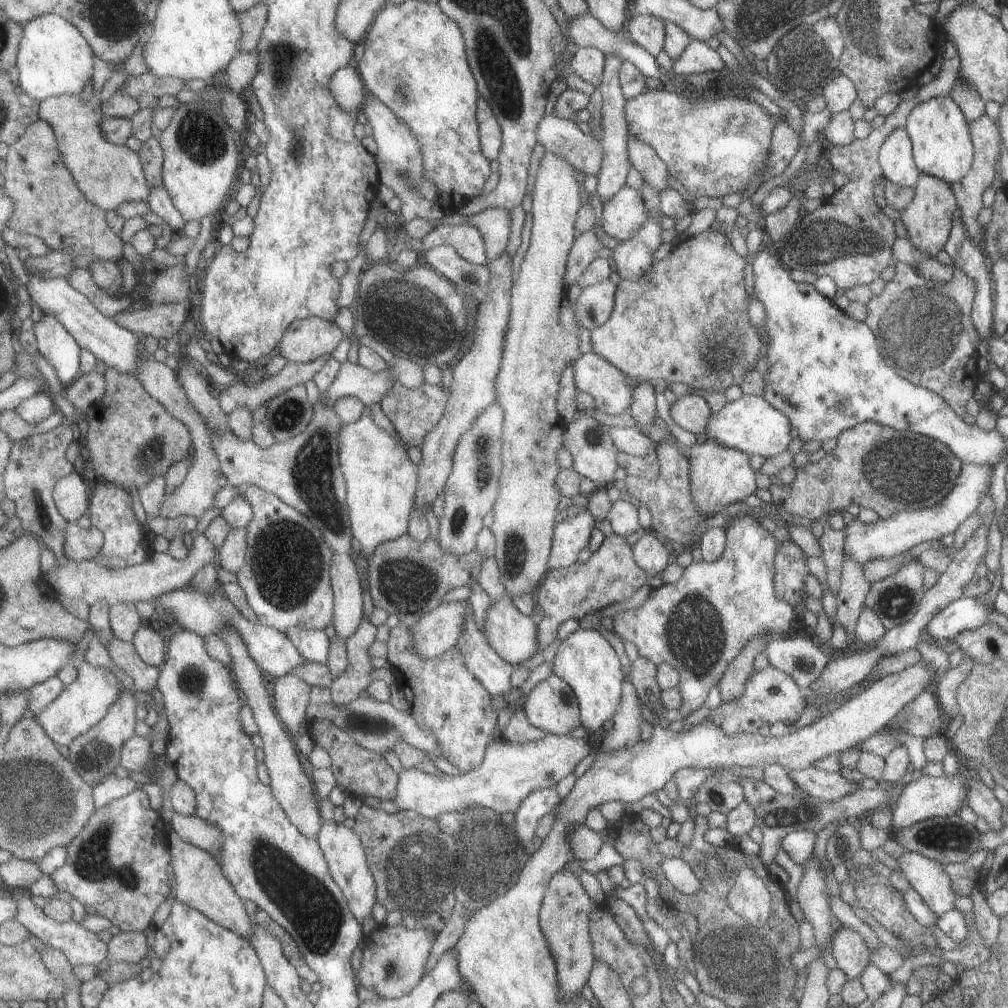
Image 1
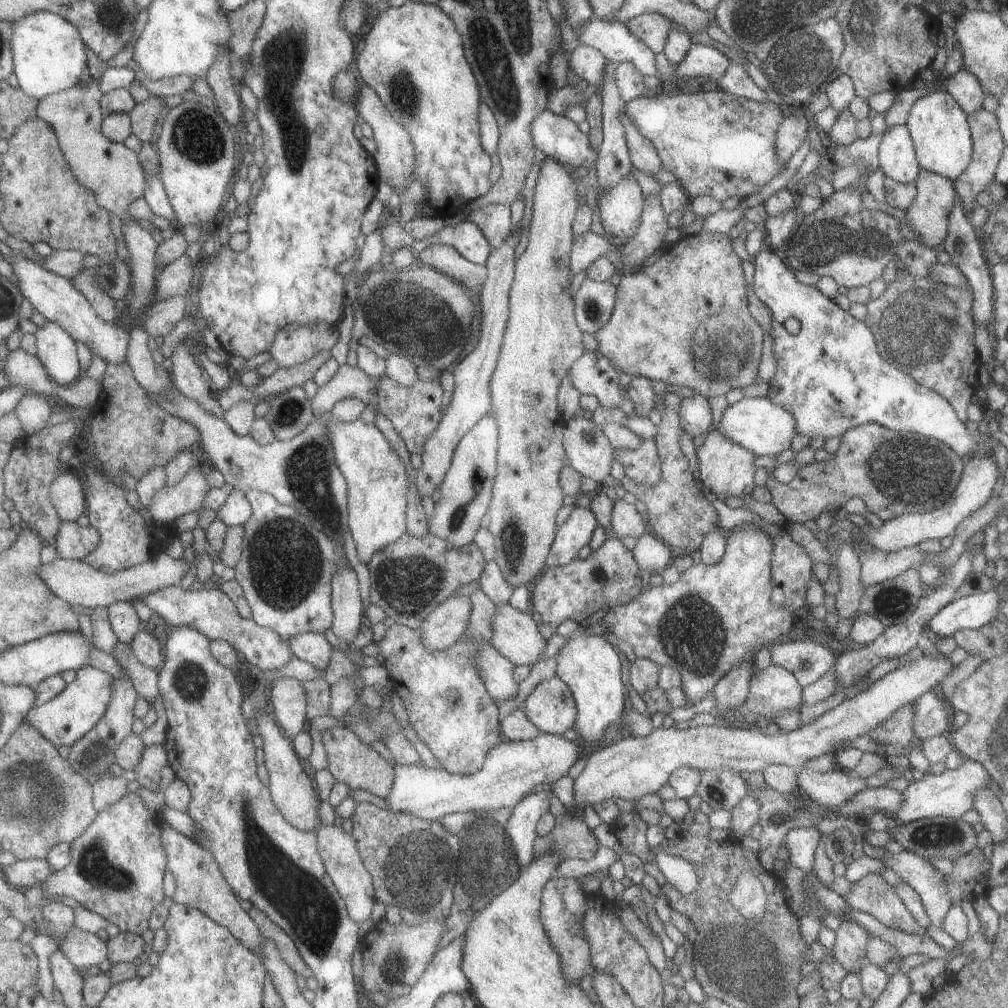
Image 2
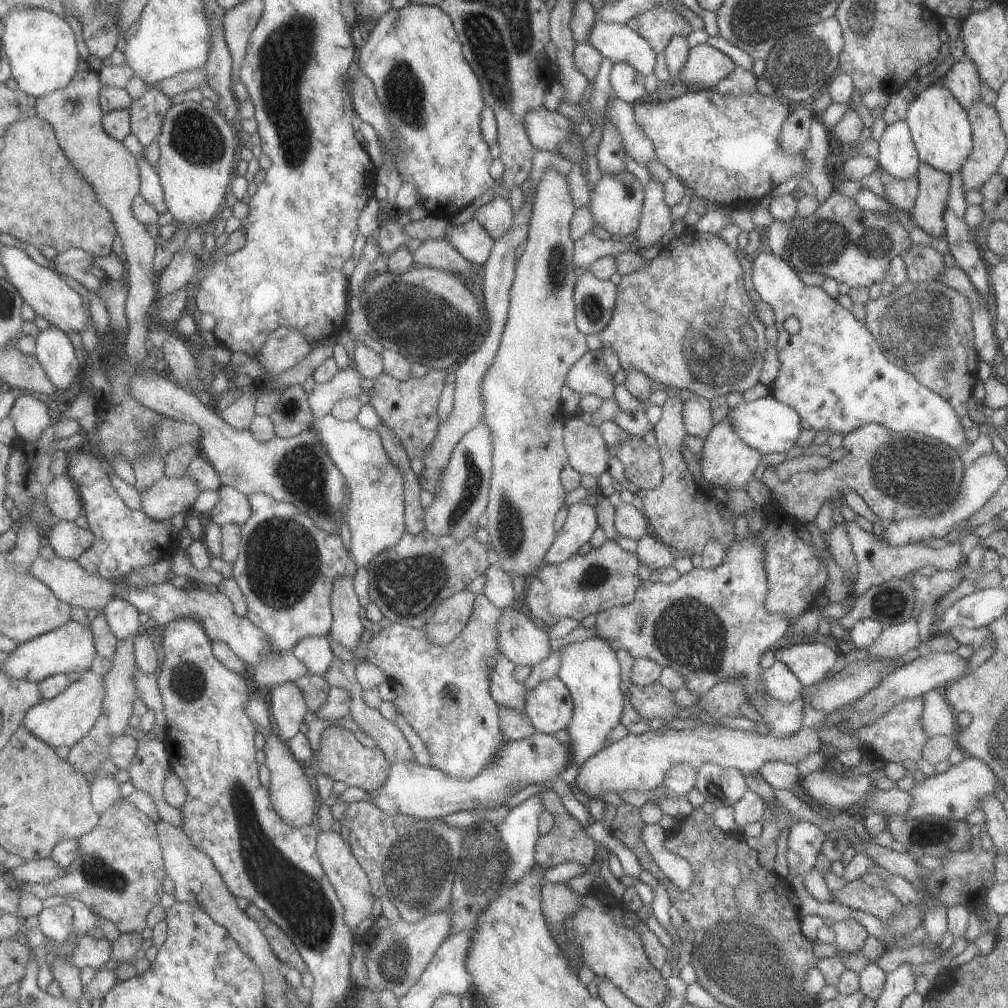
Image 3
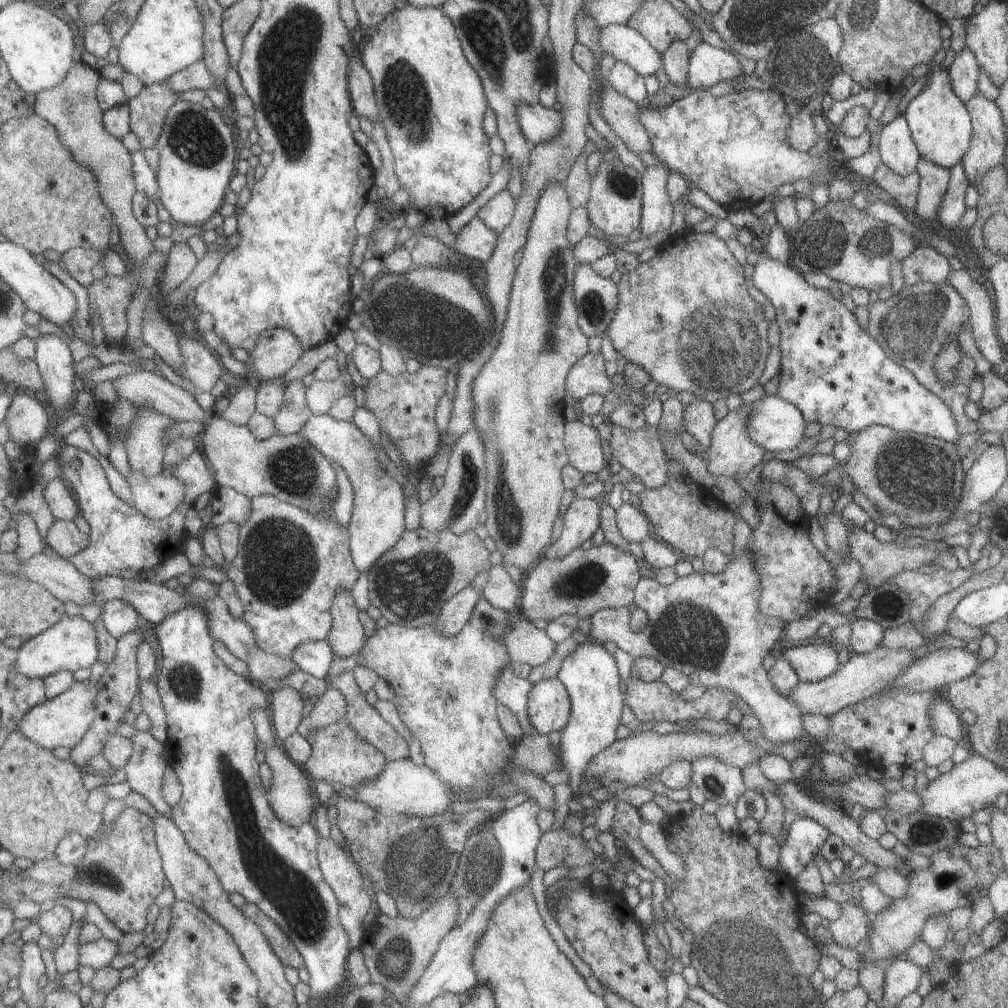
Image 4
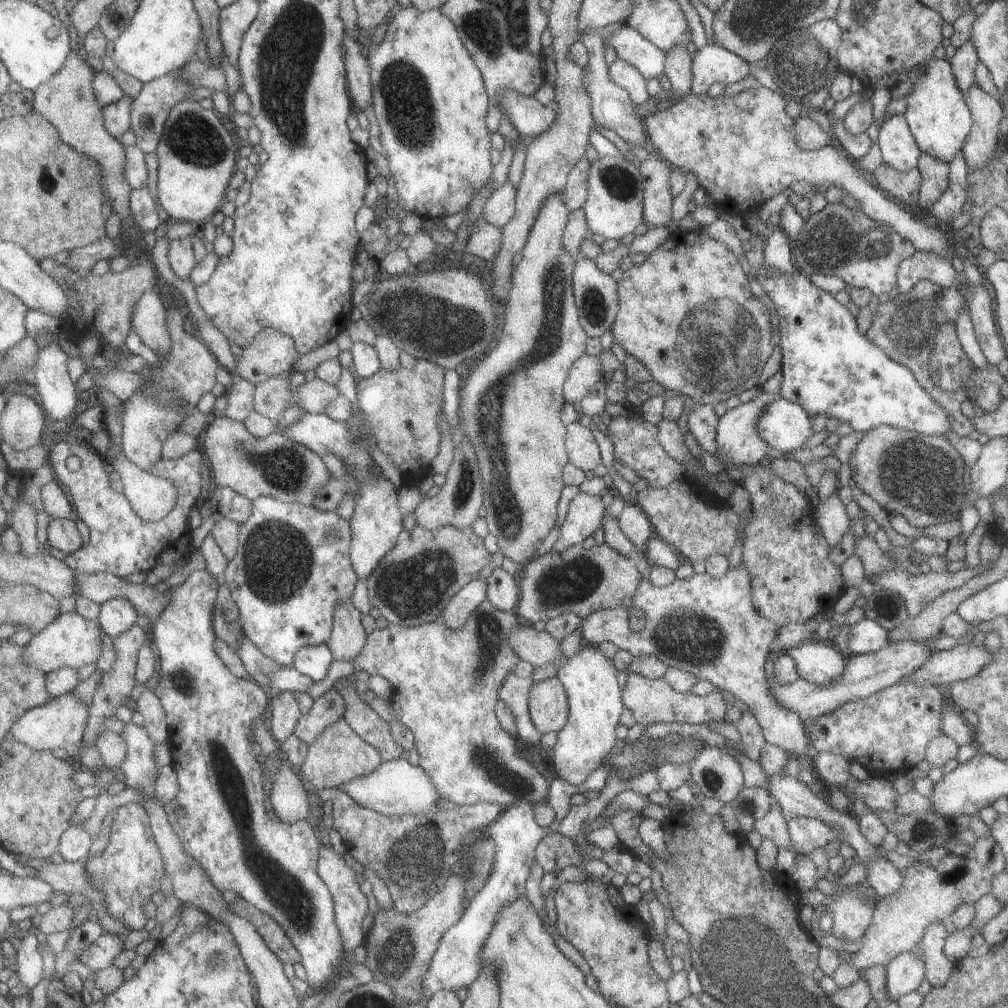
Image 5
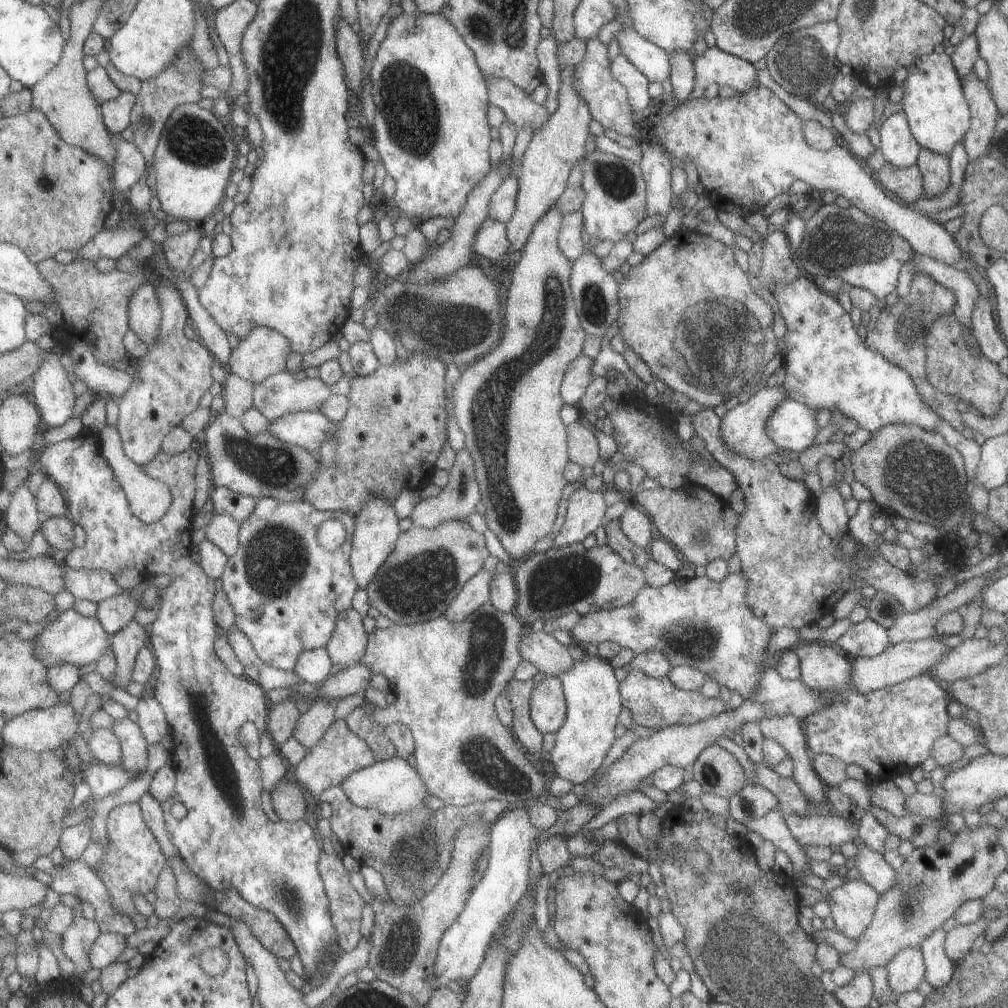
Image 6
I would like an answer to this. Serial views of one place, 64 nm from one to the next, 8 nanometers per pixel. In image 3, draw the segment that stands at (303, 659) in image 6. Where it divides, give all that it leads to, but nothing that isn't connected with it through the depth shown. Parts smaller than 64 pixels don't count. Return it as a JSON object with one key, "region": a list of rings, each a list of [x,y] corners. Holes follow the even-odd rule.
{"region":[[[308,636],[302,638],[291,650],[299,662],[307,666],[313,675],[324,676],[336,659],[333,648],[326,637]]]}

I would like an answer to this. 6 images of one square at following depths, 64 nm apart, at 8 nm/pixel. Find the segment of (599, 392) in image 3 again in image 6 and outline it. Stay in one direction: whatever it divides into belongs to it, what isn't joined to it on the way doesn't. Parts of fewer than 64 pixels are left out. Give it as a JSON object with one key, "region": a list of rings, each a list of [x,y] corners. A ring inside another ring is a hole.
{"region":[[[583,354],[568,364],[559,389],[559,396],[563,403],[577,405],[586,390],[586,386],[592,381],[593,374],[590,373],[592,364],[593,360]]]}

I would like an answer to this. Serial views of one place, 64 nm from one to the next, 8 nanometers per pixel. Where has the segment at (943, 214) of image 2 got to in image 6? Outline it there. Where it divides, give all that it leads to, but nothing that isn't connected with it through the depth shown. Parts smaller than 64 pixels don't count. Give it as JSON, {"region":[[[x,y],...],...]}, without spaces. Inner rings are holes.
{"region":[[[921,149],[915,166],[922,176],[922,196],[930,199],[939,196],[948,186],[948,157]]]}

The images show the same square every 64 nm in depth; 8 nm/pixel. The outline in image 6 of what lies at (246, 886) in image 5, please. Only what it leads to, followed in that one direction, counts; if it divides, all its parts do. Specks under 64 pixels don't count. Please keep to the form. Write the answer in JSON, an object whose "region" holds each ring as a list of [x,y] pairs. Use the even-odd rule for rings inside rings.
{"region":[[[73,437],[64,441],[59,441],[58,443],[41,443],[37,446],[37,463],[36,468],[43,469],[47,474],[49,479],[53,479],[62,489],[66,501],[68,504],[69,512],[67,516],[75,523],[78,524],[85,530],[86,541],[81,547],[75,548],[75,550],[70,551],[67,557],[63,560],[63,563],[69,565],[74,569],[89,569],[92,571],[107,571],[114,575],[119,571],[130,571],[131,569],[138,570],[142,572],[146,578],[149,576],[159,576],[159,574],[168,574],[172,576],[171,583],[166,586],[164,589],[158,591],[157,602],[160,603],[160,609],[155,621],[152,622],[151,636],[149,643],[152,644],[152,649],[156,654],[156,661],[159,668],[158,679],[156,680],[156,686],[154,688],[154,697],[161,703],[163,710],[166,712],[167,720],[170,722],[170,736],[171,736],[171,758],[172,767],[176,770],[176,787],[175,794],[171,798],[168,798],[162,804],[164,812],[166,814],[165,820],[166,825],[168,826],[168,831],[172,836],[172,841],[178,846],[179,852],[182,854],[184,861],[210,886],[211,890],[215,891],[228,891],[231,887],[236,888],[241,896],[247,901],[260,908],[261,910],[266,910],[272,912],[281,924],[285,927],[285,930],[289,933],[289,936],[293,939],[295,946],[298,948],[298,954],[300,960],[302,961],[303,968],[305,969],[305,976],[312,980],[312,982],[317,982],[321,980],[321,977],[317,977],[319,970],[321,970],[321,964],[323,964],[323,958],[327,956],[329,948],[337,942],[337,930],[333,926],[333,918],[330,907],[330,898],[327,896],[326,888],[320,875],[320,870],[318,869],[318,862],[321,859],[323,848],[317,840],[317,832],[307,824],[304,819],[289,822],[289,821],[279,821],[271,822],[261,806],[261,794],[263,794],[263,781],[261,778],[262,772],[259,762],[257,759],[254,759],[248,752],[245,747],[242,746],[240,739],[240,730],[241,727],[246,722],[254,722],[257,725],[257,728],[260,732],[266,732],[268,727],[268,716],[270,715],[269,704],[267,704],[267,690],[263,688],[262,684],[259,684],[256,681],[252,681],[247,676],[237,676],[226,667],[226,664],[219,658],[218,653],[215,650],[215,641],[219,637],[222,631],[218,626],[218,622],[214,616],[214,598],[216,597],[215,590],[215,579],[211,578],[200,566],[199,563],[193,562],[189,558],[189,554],[192,548],[192,534],[193,534],[193,517],[195,515],[193,509],[193,502],[195,502],[195,470],[197,470],[197,464],[199,464],[199,454],[197,453],[197,446],[186,450],[185,452],[170,455],[164,453],[162,450],[159,451],[159,454],[147,464],[144,464],[141,468],[144,473],[147,473],[149,476],[156,478],[157,480],[162,480],[164,483],[167,483],[172,488],[172,493],[174,496],[173,504],[171,508],[155,523],[155,524],[146,524],[139,517],[136,517],[131,510],[130,500],[127,498],[126,492],[123,490],[121,483],[118,481],[118,477],[115,474],[114,469],[111,468],[109,461],[106,459],[102,453],[102,445],[87,445],[81,444],[77,438]],[[180,802],[186,807],[187,814],[182,819],[177,819],[175,816],[171,815],[171,808],[173,804]]]}

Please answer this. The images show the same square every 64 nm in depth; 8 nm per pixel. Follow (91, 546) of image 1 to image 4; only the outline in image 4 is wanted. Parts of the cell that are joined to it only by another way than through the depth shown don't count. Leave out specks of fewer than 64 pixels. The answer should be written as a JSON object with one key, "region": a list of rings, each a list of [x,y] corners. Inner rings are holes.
{"region":[[[57,519],[44,540],[55,553],[70,559],[89,546],[91,537],[90,534],[81,532],[75,522]]]}

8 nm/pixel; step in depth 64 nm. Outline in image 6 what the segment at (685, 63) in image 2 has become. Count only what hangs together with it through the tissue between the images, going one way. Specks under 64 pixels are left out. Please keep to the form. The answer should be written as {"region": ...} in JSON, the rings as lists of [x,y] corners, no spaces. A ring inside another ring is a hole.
{"region":[[[707,47],[692,61],[694,83],[689,99],[703,97],[704,88],[711,83],[729,86],[737,93],[745,92],[755,86],[756,70],[742,58],[727,54],[717,47]]]}

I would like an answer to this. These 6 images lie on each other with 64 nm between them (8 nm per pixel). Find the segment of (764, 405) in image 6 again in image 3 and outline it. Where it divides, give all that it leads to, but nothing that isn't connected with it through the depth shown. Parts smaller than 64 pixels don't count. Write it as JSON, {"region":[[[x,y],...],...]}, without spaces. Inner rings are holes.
{"region":[[[725,417],[714,424],[704,436],[701,452],[699,452],[700,472],[709,487],[745,490],[745,484],[751,481],[760,470],[762,454],[745,446],[733,432],[728,418]]]}

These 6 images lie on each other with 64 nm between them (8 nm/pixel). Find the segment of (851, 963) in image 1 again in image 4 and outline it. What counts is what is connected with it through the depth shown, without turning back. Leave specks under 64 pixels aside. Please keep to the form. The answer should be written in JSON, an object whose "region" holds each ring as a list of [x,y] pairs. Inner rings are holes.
{"region":[[[850,902],[839,903],[838,907],[839,916],[828,923],[829,932],[832,934],[831,942],[844,949],[852,949],[868,935],[869,925],[866,924],[866,918],[869,914]]]}

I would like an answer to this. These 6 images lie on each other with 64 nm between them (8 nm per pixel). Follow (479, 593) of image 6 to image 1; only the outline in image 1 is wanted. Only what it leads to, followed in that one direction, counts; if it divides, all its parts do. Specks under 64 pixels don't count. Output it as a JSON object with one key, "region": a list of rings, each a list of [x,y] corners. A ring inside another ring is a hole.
{"region":[[[467,600],[441,603],[433,611],[427,612],[417,624],[409,628],[414,649],[422,659],[434,659],[456,646],[463,634],[467,605],[469,605]]]}

